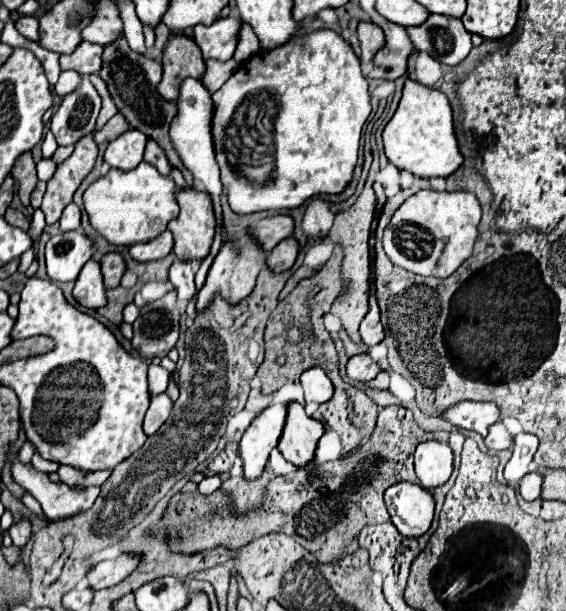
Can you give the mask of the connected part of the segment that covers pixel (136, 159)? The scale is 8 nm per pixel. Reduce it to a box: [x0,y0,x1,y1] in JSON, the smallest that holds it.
[104,129,148,171]

